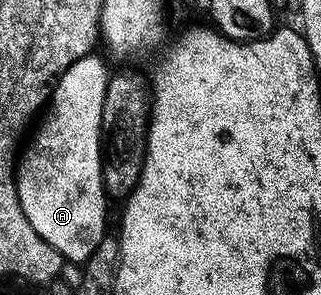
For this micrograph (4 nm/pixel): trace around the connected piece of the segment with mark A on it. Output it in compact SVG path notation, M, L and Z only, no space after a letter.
M93 54L78 58L74 66L70 66L56 82L52 95L46 105L46 111L39 121L40 129L32 141L27 141L16 169L16 189L22 210L26 218L30 218L30 226L58 250L65 261L83 265L90 254L94 254L94 246L102 242L106 235L104 228L104 179L102 178L102 162L100 161L100 127L102 126L102 102L106 98L106 86L110 79L110 71Z

